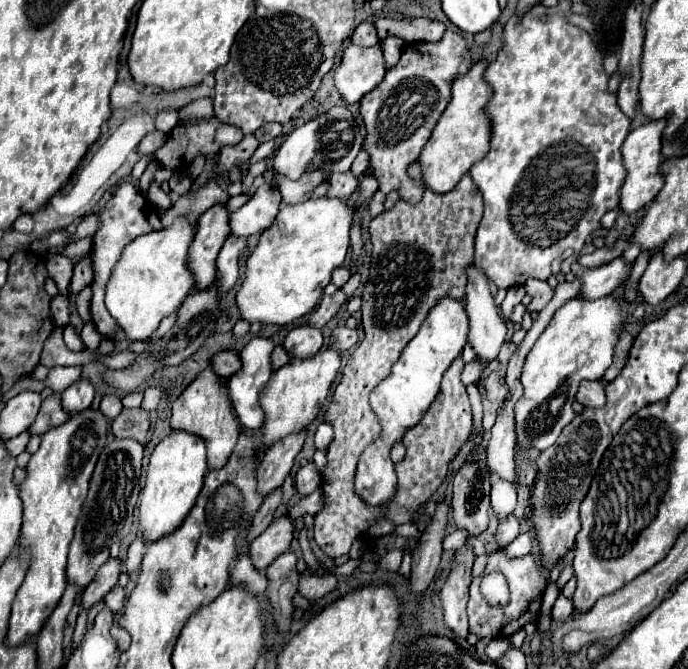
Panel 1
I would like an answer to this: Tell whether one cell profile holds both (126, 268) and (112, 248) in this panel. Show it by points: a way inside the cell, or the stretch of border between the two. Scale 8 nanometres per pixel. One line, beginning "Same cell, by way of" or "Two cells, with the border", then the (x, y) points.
Two cells, with the border (104, 301), (107, 283), (111, 278), (115, 265), (117, 265), (123, 254), (123, 249), (131, 241), (135, 241), (137, 237), (150, 233)

